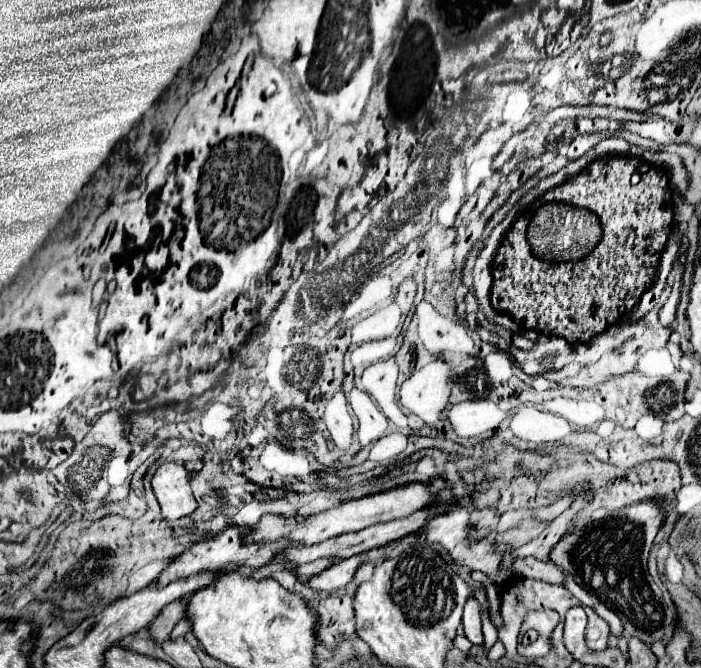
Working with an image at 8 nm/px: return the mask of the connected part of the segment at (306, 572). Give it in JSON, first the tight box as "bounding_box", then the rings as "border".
{"bounding_box":[294,559,334,577],"border":[[[320,559],[320,561],[314,561],[314,563],[306,563],[306,565],[300,565],[300,567],[296,567],[294,569],[294,573],[298,575],[298,577],[312,577],[312,575],[316,575],[316,573],[320,573],[322,569],[326,569],[326,567],[330,567],[330,565],[334,565],[334,561],[332,559]]]}

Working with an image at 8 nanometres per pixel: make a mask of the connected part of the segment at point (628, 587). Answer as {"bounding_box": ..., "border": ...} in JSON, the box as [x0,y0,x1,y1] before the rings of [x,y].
{"bounding_box":[550,501,676,645],"border":[[[642,501],[624,509],[618,509],[612,513],[610,519],[604,523],[588,523],[582,529],[568,531],[562,535],[562,539],[552,547],[550,551],[550,561],[560,565],[564,571],[572,573],[574,581],[584,587],[586,591],[594,591],[594,595],[622,619],[624,623],[624,633],[630,637],[638,637],[646,645],[652,645],[654,641],[662,639],[668,631],[668,627],[676,619],[676,609],[668,601],[666,591],[652,581],[652,575],[648,573],[648,555],[654,543],[654,537],[662,525],[662,507],[656,501]]]}

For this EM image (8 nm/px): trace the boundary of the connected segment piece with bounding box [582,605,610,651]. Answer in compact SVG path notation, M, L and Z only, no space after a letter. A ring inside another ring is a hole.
M582 605L582 607L584 607L584 611L588 613L586 645L588 645L590 649L594 649L594 651L604 651L604 649L606 649L606 643L608 643L608 635L610 635L608 625L606 625L606 621L604 621L600 615L596 615L590 607L586 607L586 605Z

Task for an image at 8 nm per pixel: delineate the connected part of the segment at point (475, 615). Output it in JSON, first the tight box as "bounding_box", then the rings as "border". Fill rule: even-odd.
{"bounding_box":[462,597,484,645],"border":[[[470,597],[468,603],[470,607],[464,609],[462,613],[462,627],[464,627],[464,635],[474,643],[474,645],[482,645],[484,643],[484,635],[482,635],[482,613],[484,609],[480,609],[478,599]]]}

